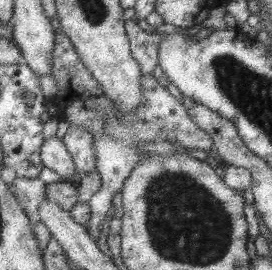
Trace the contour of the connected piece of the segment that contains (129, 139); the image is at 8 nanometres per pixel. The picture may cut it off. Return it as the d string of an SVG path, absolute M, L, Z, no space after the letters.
M62 33L55 34L53 46L52 77L56 80L56 101L64 103L69 109L64 109L59 117L69 118L70 126L82 126L86 128L94 138L95 170L99 173L102 182L100 189L87 201L91 208L91 217L85 223L88 236L92 240L98 240L100 235L100 223L102 219L110 217L112 212L112 196L120 191L123 181L131 173L131 169L138 160L144 157L136 153L136 142L140 141L168 141L174 147L182 146L190 149L198 155L210 156L214 143L212 137L200 129L194 120L187 114L180 101L176 101L169 93L159 85L152 75L141 75L142 106L137 110L137 119L129 123L120 123L112 102L104 96L103 89L96 83L91 72L84 67L82 60L74 49L74 45Z

